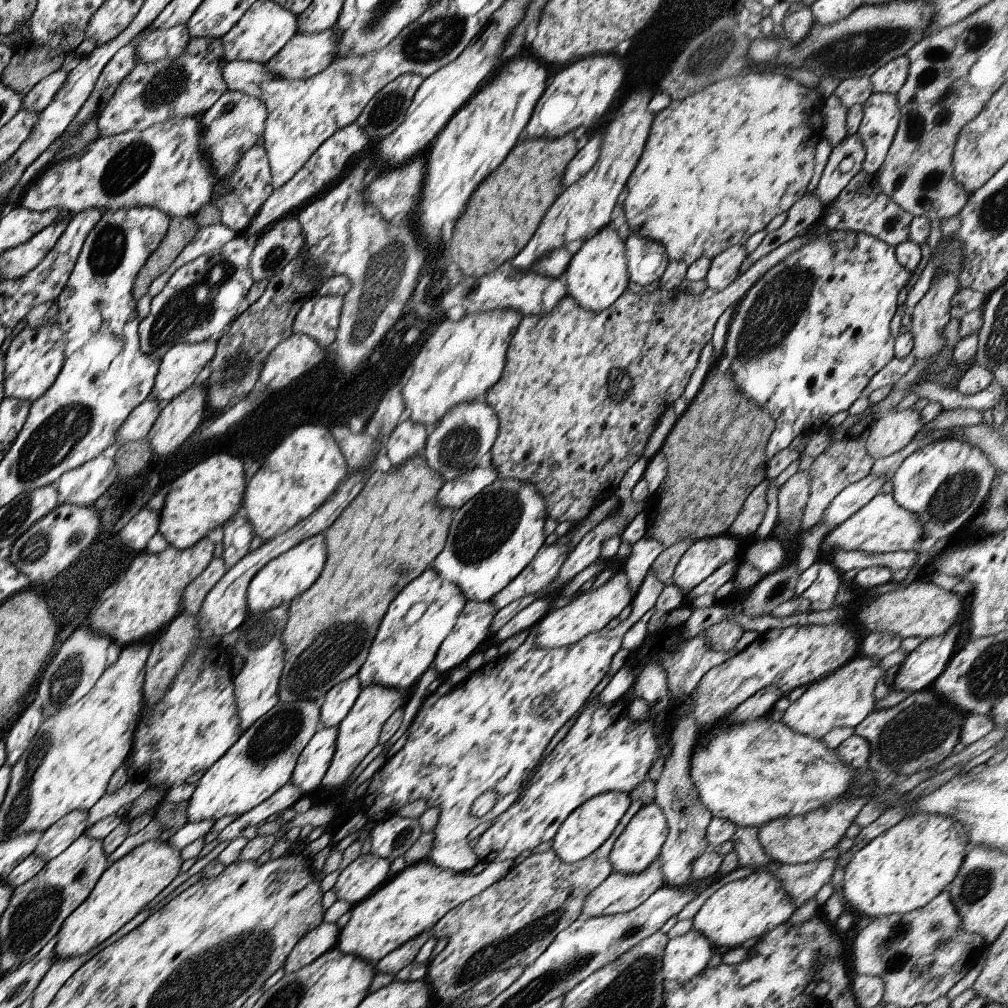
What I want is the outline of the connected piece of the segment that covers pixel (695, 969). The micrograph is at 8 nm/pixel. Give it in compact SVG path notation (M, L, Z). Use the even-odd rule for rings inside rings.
M691 929L684 936L678 936L669 940L662 956L662 973L665 980L677 982L678 985L690 983L692 978L696 978L701 974L704 968L709 966L712 959L714 946L700 932Z

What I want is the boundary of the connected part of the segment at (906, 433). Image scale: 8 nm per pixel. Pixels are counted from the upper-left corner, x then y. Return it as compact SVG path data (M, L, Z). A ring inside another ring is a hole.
M912 408L887 411L870 430L866 442L868 456L879 460L899 452L914 439L922 426L920 413Z

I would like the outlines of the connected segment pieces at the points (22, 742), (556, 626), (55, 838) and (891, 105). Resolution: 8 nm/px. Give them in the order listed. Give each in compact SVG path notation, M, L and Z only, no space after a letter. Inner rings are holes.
M34 701L14 722L14 726L8 732L6 744L6 766L12 768L14 764L22 758L26 752L26 748L30 746L30 742L39 732L39 728L44 720L44 714L40 710L40 705Z
M620 571L616 575L612 575L611 579L600 588L579 593L564 608L548 611L548 614L536 626L536 644L532 644L532 646L544 648L544 650L572 646L588 634L603 630L612 619L619 616L624 608L631 605L632 600L627 574Z
M76 810L60 818L53 826L42 833L34 854L48 863L60 856L72 842L75 842L87 829L88 811Z
M873 93L864 102L858 136L866 150L865 172L878 173L892 146L899 123L900 106L896 94Z

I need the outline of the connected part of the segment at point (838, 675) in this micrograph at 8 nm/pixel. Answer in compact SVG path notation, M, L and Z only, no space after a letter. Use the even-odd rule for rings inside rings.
M860 653L850 662L846 662L846 665L840 666L834 674L807 686L806 692L796 702L792 702L782 714L781 722L792 732L810 736L815 740L824 738L834 728L856 729L856 726L859 726L860 722L875 710L875 686L884 674L876 657L870 658Z

